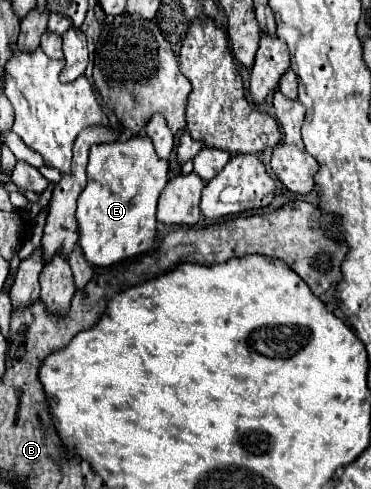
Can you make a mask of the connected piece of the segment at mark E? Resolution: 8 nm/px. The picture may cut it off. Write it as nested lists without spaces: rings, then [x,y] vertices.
[[[147,136],[125,142],[97,144],[89,152],[87,186],[77,202],[79,246],[91,266],[107,268],[149,252],[157,234],[157,200],[167,182],[167,162],[161,160]]]

